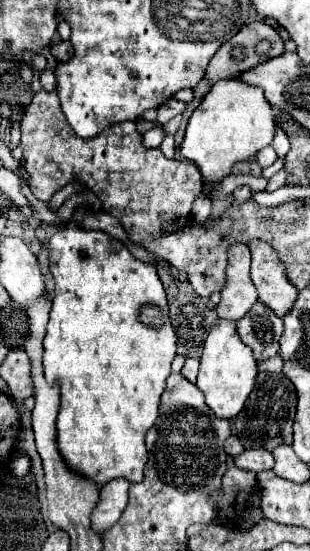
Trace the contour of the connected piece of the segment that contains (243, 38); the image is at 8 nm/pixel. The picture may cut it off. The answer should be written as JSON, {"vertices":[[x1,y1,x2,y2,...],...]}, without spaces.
{"vertices":[[264,21,248,23,228,43,224,43,220,47,220,51,212,57,212,63,208,65,208,71,206,71,206,79,210,85,218,79,234,79,240,71,252,69,252,67,256,67,256,65,272,59,272,57,278,57,282,53,284,53,284,41,280,39,280,35,274,27,266,25]]}

